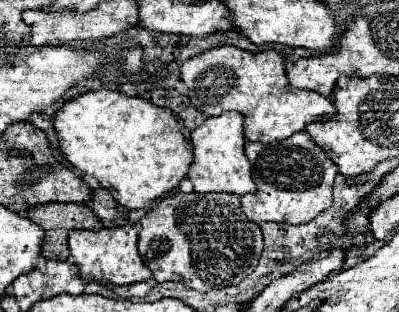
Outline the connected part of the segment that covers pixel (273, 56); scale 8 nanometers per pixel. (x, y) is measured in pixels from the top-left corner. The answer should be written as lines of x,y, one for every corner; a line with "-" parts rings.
234,46
212,48
186,60
180,66
180,76
188,86
188,98
206,116
220,116
228,110
244,114
244,132
252,142
270,144
274,140
286,140
292,134
302,132
310,122
336,116
334,104
326,96
290,86
284,58
276,50
252,54

